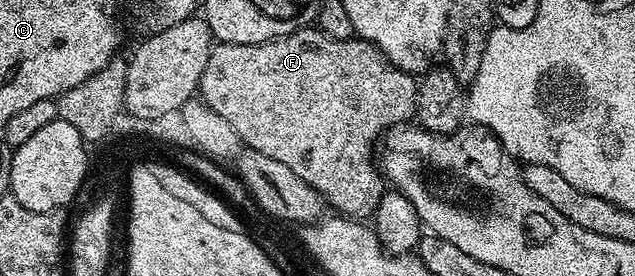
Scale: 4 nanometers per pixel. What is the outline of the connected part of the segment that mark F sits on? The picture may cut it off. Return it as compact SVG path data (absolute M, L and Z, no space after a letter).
M308 27L298 29L296 33L290 33L288 37L278 37L265 43L249 43L248 45L216 44L209 55L209 63L205 66L204 74L201 75L197 93L208 107L217 111L217 115L221 115L221 119L225 119L225 123L229 123L229 127L233 127L233 131L237 131L240 142L246 148L261 151L261 155L269 155L269 159L277 159L277 163L285 163L285 167L289 167L289 171L293 171L293 175L297 175L297 179L303 179L305 183L309 183L318 191L324 202L330 208L331 205L335 208L334 212L336 214L349 219L354 214L362 214L370 218L374 214L377 203L383 197L385 181L373 160L373 154L377 149L377 142L388 129L394 129L396 125L406 125L415 117L415 104L417 103L419 86L412 74L397 68L376 45L371 45L368 41L362 39L349 41L329 39L318 27Z

